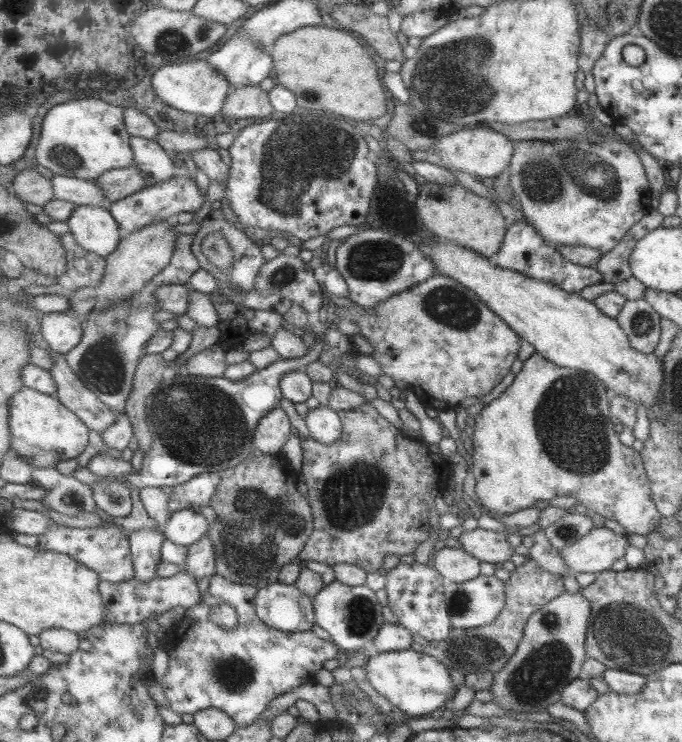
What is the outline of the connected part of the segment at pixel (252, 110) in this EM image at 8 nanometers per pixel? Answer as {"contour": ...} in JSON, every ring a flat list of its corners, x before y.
{"contour":[[247,85,233,90,228,94,221,116,233,118,265,118,276,112,268,92,261,90,259,85]]}

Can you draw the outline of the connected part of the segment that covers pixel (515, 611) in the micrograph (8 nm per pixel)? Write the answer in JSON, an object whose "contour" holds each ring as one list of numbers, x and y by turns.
{"contour":[[531,557,516,566,504,582,505,605,491,624,475,629,452,628,441,642,427,642,427,655,441,658,447,669,458,670,462,675,494,673,503,668,520,641,523,627,530,614,559,597,564,591,562,578,541,568]]}

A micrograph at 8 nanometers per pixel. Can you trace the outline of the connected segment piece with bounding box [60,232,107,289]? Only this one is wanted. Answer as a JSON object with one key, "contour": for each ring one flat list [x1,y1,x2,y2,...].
{"contour":[[73,233,60,234,61,242,68,250,67,275,77,288,96,287,105,276,107,261,96,252,85,250]]}

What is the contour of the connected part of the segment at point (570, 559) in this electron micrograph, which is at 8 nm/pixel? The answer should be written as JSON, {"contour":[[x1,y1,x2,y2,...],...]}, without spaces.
{"contour":[[603,526,593,527,578,541,558,551,568,570,573,570,573,575,577,572,597,574,620,566,626,556,624,552,628,544,625,533,614,534]]}

